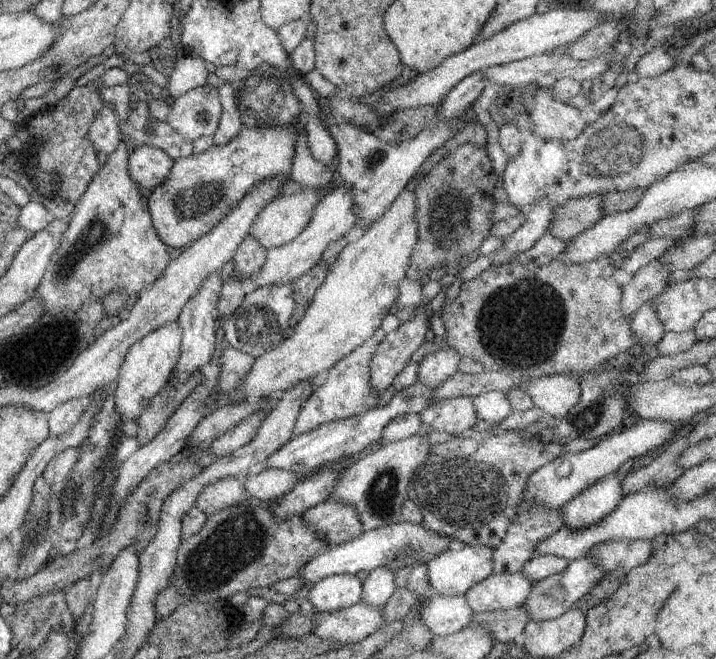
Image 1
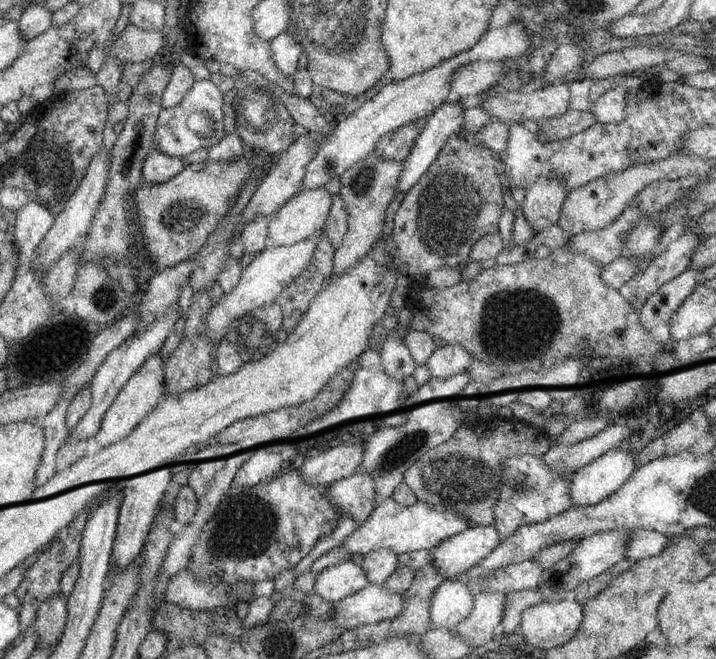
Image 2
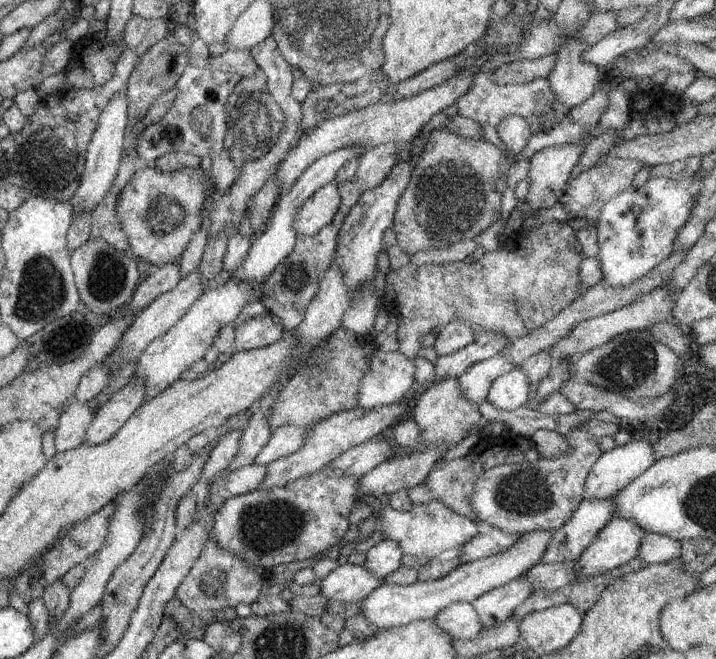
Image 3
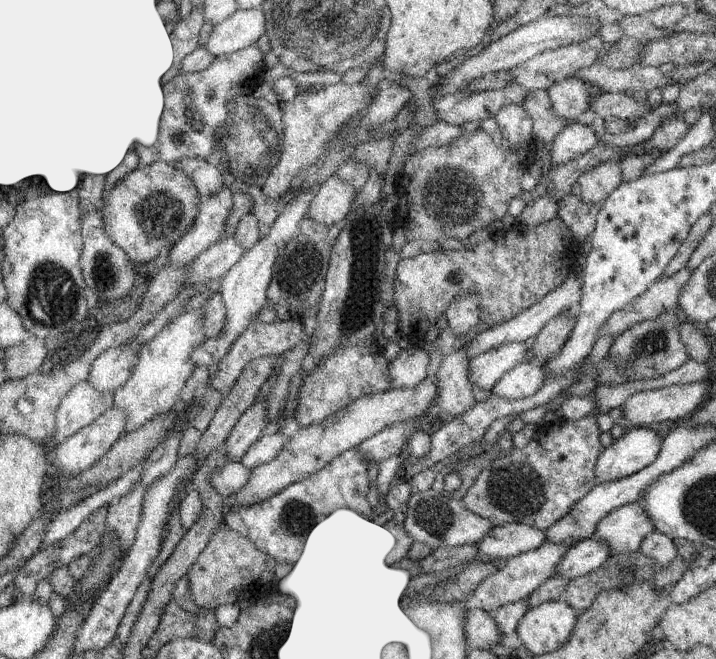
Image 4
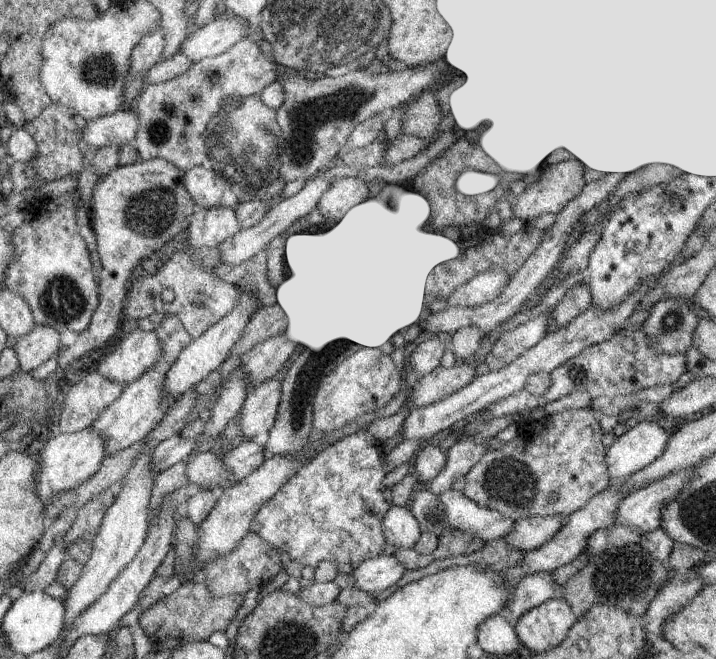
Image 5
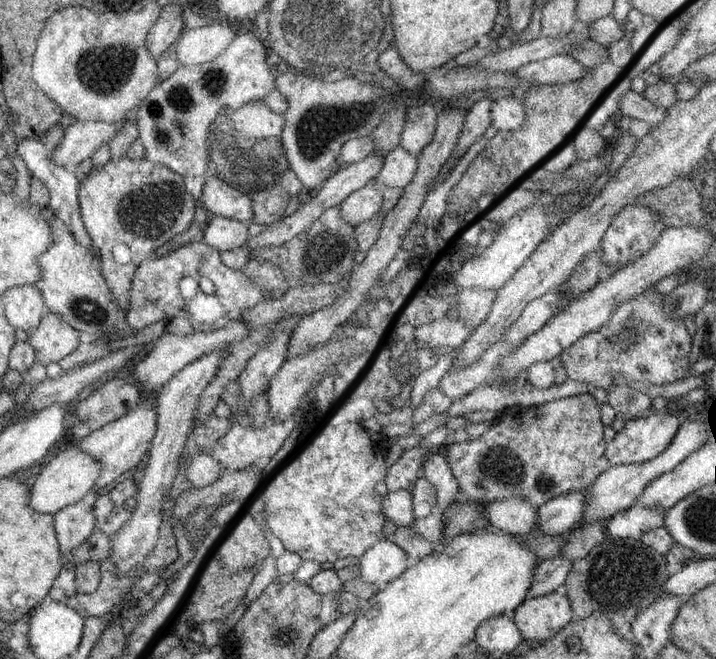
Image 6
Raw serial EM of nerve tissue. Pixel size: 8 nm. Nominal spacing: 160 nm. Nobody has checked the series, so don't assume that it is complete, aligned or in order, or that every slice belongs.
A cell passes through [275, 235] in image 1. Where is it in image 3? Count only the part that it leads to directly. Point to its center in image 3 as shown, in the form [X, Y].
[321, 209]

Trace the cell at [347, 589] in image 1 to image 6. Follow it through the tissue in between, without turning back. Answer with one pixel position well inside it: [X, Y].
[382, 563]

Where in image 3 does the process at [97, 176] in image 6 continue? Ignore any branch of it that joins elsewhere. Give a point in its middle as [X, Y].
[162, 212]

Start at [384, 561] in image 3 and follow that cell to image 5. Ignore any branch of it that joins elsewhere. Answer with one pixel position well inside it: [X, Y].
[401, 531]

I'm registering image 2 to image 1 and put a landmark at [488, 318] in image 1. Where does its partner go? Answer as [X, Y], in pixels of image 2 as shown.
[490, 327]

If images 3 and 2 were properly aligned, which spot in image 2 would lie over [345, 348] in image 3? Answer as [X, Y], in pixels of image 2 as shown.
[347, 357]

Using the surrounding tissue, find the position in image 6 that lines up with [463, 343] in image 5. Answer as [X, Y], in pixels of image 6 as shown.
[453, 334]

